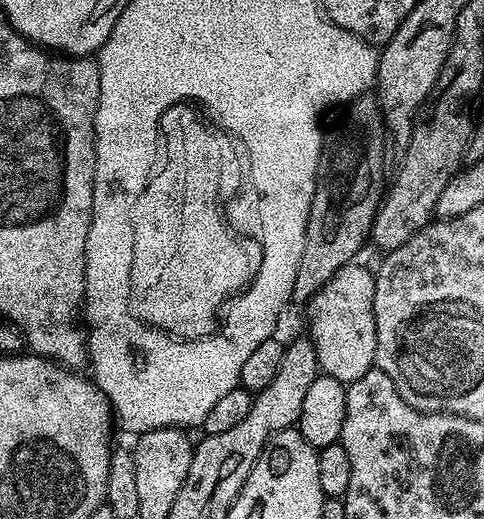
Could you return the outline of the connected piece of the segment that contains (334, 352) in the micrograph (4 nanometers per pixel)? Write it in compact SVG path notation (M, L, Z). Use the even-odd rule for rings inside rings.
M359 262L337 270L329 282L306 305L307 320L311 323L309 339L317 350L319 367L342 384L352 384L375 363L377 330L373 314L375 278L372 269L362 268Z

